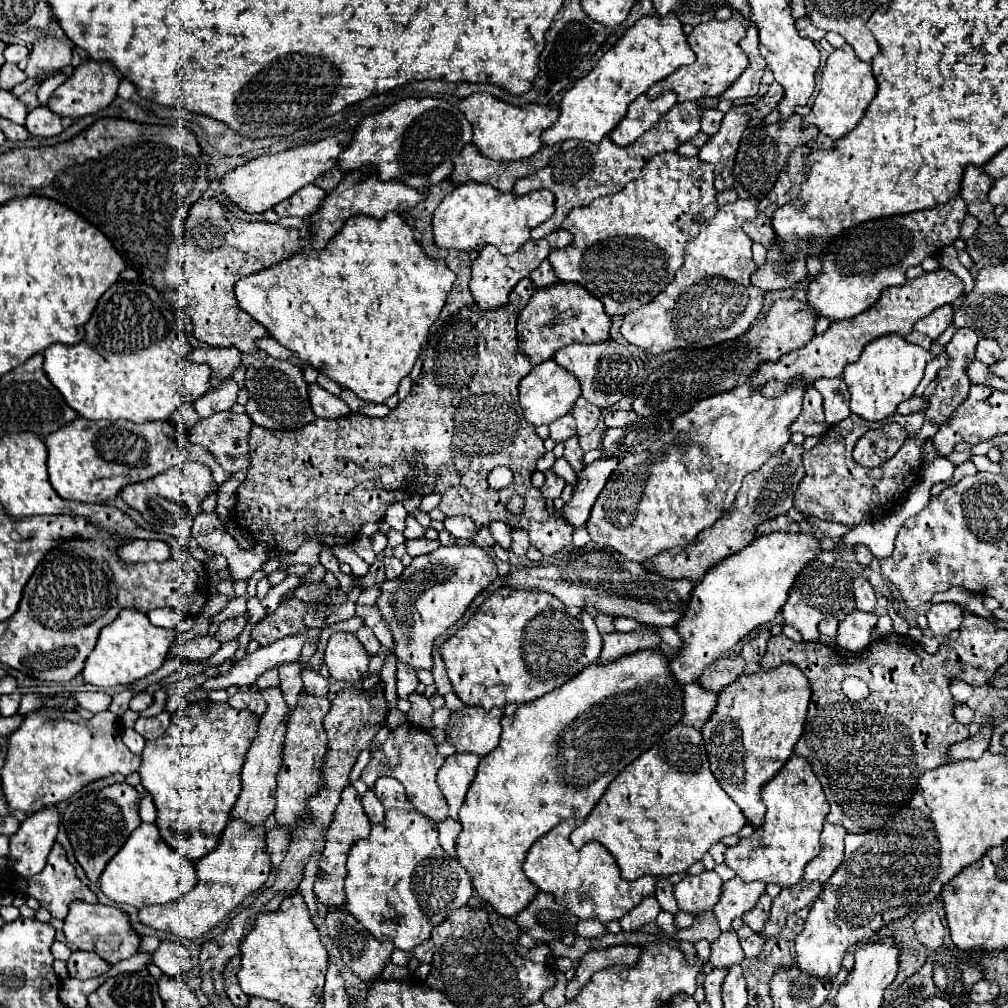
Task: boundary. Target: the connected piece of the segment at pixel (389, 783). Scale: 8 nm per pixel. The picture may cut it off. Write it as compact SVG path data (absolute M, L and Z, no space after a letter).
M381 777L375 783L375 793L379 795L385 809L407 809L407 811L413 809L405 795L405 787L393 777Z

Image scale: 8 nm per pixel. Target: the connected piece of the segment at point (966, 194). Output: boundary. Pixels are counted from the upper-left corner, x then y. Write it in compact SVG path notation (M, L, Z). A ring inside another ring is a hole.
M969 165L965 175L963 175L963 183L961 183L961 197L967 203L967 209L973 217L979 219L981 225L987 227L997 226L995 213L993 213L993 205L987 199L987 193L993 185L993 179L989 175L985 175L985 171L981 171L983 167L977 165Z

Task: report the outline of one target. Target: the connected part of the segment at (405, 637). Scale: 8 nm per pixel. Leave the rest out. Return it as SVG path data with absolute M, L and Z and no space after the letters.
M453 545L415 557L399 579L383 581L377 609L393 631L397 659L409 663L413 669L431 669L433 641L461 619L471 601L497 577L497 565L485 549L475 545Z

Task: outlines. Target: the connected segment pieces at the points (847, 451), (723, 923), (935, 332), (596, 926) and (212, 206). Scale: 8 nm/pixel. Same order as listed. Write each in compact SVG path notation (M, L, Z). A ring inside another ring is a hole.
M849 415L847 419L835 423L825 437L809 451L803 453L803 465L805 465L805 477L795 493L795 503L793 507L801 511L805 517L817 517L821 521L839 521L845 525L857 525L863 523L865 519L877 519L885 515L893 501L899 499L909 487L915 483L923 459L923 447L925 439L917 435L921 429L919 423L923 421L923 415L899 415L899 423L909 431L903 447L885 463L881 463L875 469L863 469L855 459L853 459L853 447L859 441L859 437L865 433L865 429L877 429L881 427L879 423L865 423L857 419L857 415Z
M739 876L733 877L723 883L719 903L715 905L715 915L719 919L721 931L731 929L731 921L741 917L745 911L753 909L761 893L765 891L765 883L745 883Z
M943 305L943 307L935 309L931 315L919 319L915 323L915 329L919 333L925 333L931 339L937 339L949 327L951 321L953 321L953 309L951 309L951 305Z
M579 921L577 923L577 931L575 931L575 935L579 935L579 937L599 937L599 935L603 935L605 933L605 925L603 923L599 923L599 921Z
M201 197L189 211L181 241L185 249L185 279L183 285L171 289L165 299L191 317L193 337L199 343L211 347L237 347L243 353L255 351L255 339L269 337L269 333L251 315L245 315L245 311L237 307L233 281L301 253L301 231L283 229L277 223L239 221L217 197Z

